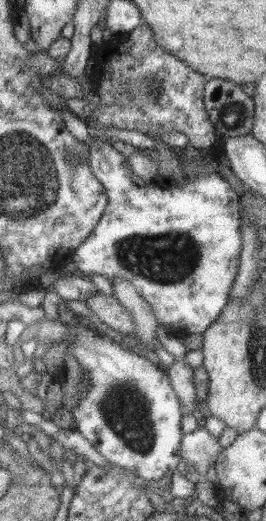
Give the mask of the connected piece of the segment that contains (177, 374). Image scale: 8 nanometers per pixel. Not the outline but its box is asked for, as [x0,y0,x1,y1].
[164,359,201,413]

